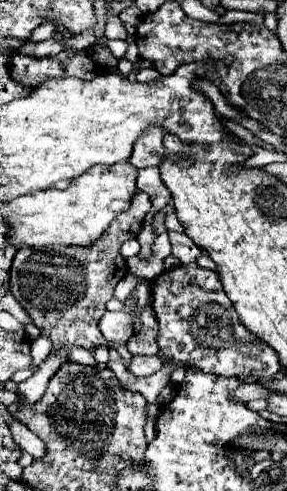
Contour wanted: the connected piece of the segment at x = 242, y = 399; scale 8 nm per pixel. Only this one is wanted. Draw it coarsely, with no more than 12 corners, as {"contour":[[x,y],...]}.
{"contour":[[243,383],[231,395],[233,401],[247,403],[259,397],[265,399],[271,391]]}

